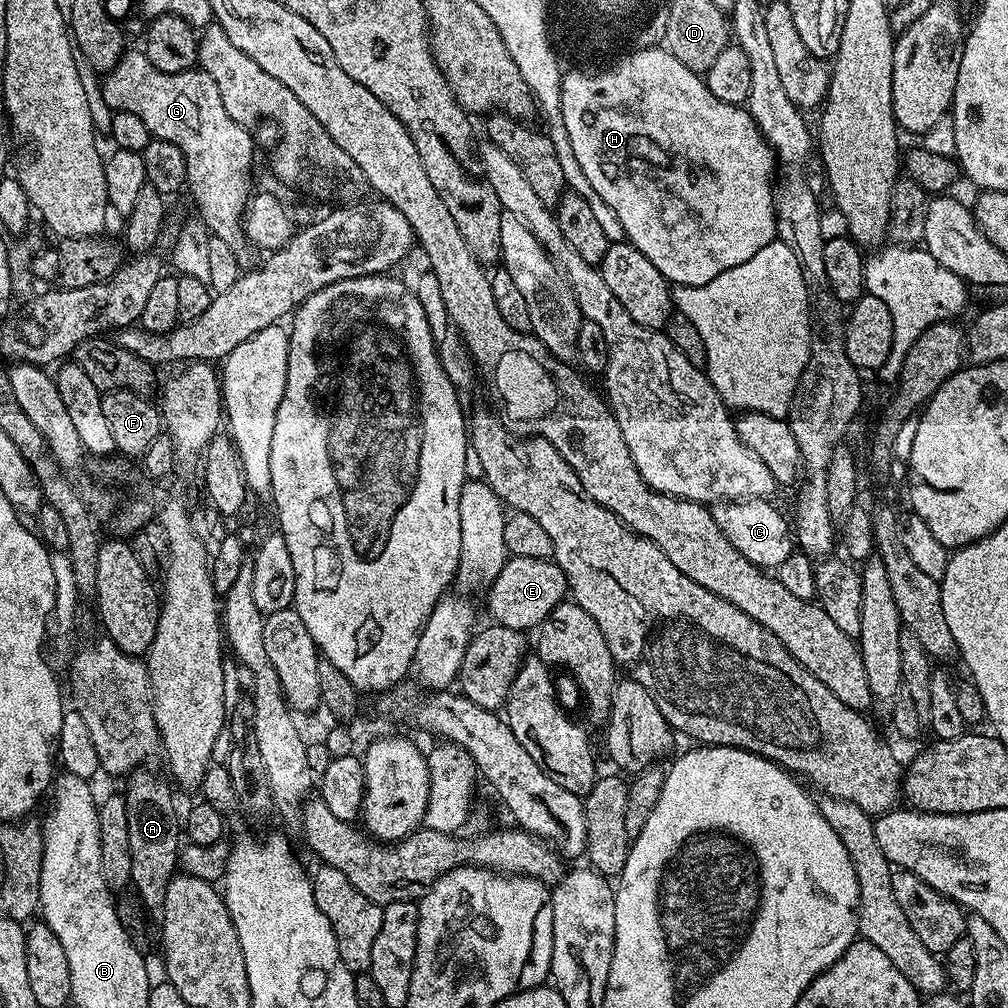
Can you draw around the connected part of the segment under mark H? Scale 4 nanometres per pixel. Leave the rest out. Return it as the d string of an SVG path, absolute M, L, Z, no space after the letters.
M667 48L663 52L644 52L644 56L628 56L624 58L622 65L624 68L616 68L616 72L608 72L608 76L573 76L570 70L563 73L561 118L565 123L566 133L569 134L575 157L578 158L578 166L582 166L587 181L594 186L602 201L617 214L627 243L633 244L639 252L646 254L646 258L650 258L650 262L654 262L654 266L658 266L661 274L673 285L702 286L713 278L718 278L718 274L734 270L734 266L742 266L742 262L754 258L754 254L758 254L762 246L777 239L774 195L774 173L778 168L776 154L761 136L747 107L727 104L714 98L701 73L676 64L674 54Z

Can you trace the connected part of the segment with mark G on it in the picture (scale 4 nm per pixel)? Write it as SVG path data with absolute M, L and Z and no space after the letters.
M128 50L103 77L102 89L109 107L138 114L153 138L174 142L178 150L182 150L188 167L186 188L192 191L192 200L200 211L197 212L199 219L204 221L211 235L230 245L241 262L248 262L253 249L245 237L242 217L254 192L252 136L245 125L234 122L234 118L226 114L214 78L202 70L166 74L152 66L143 51Z

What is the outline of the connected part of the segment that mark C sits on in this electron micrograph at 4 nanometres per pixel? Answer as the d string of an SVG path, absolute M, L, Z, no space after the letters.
M748 500L745 502L721 502L711 509L718 530L726 534L730 546L738 550L751 564L765 570L779 569L782 562L794 551L794 532L790 520L774 508L768 500Z

